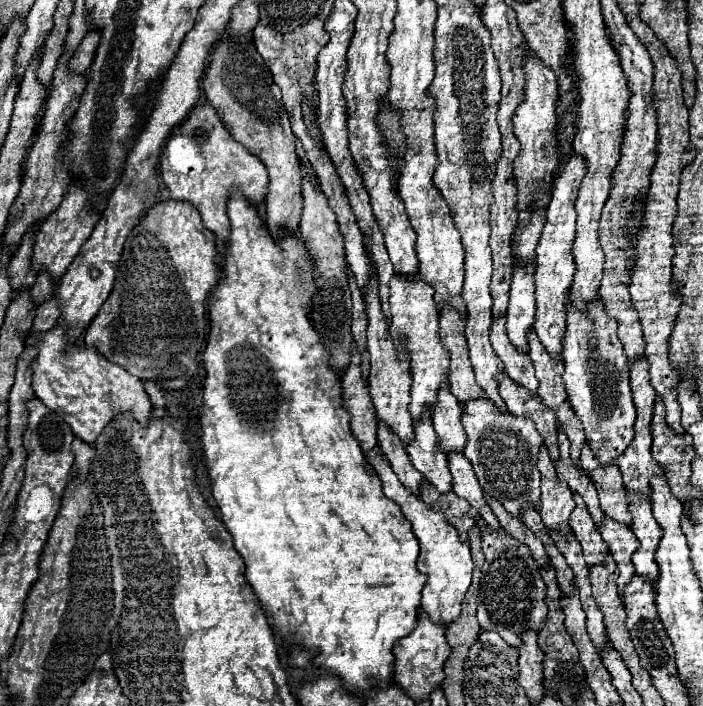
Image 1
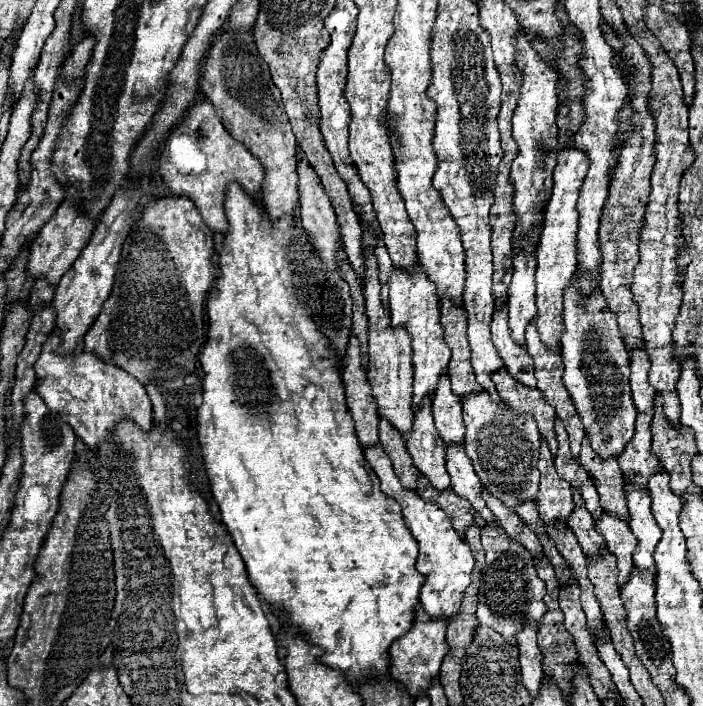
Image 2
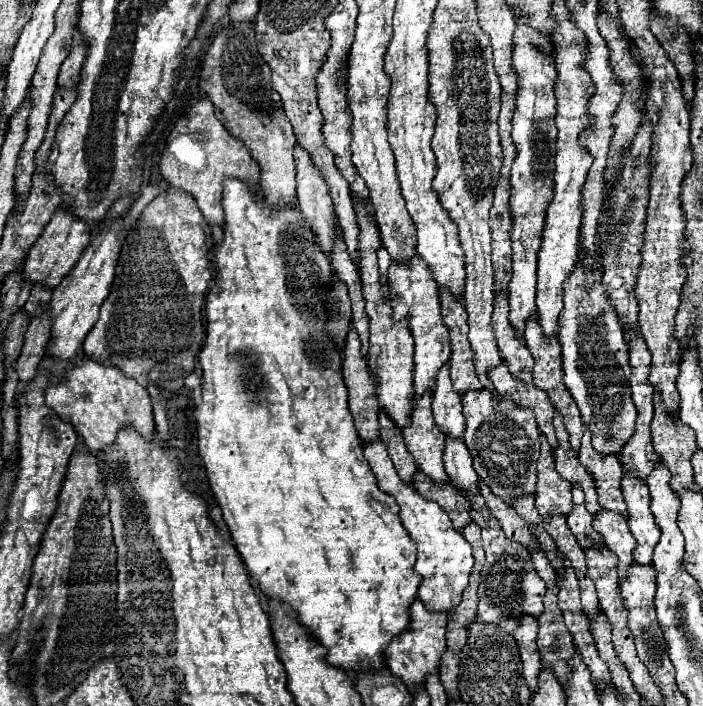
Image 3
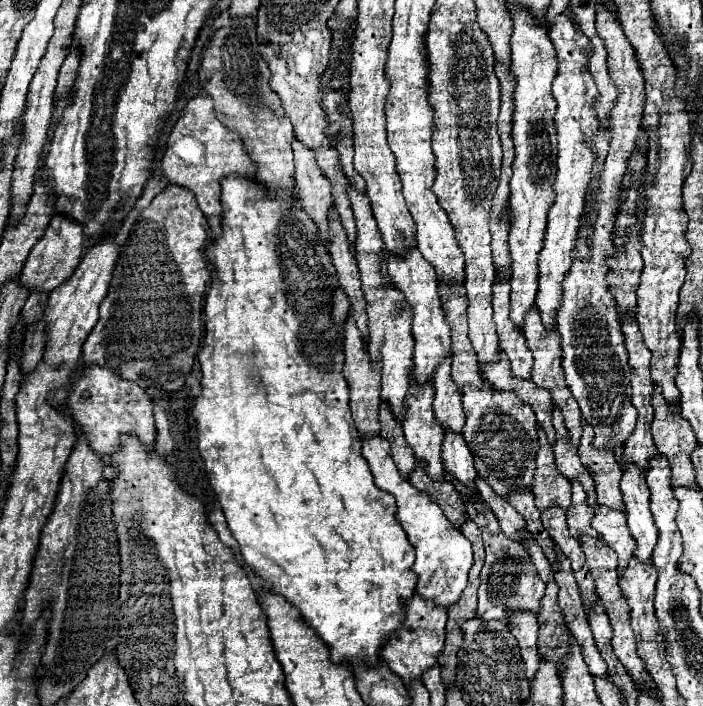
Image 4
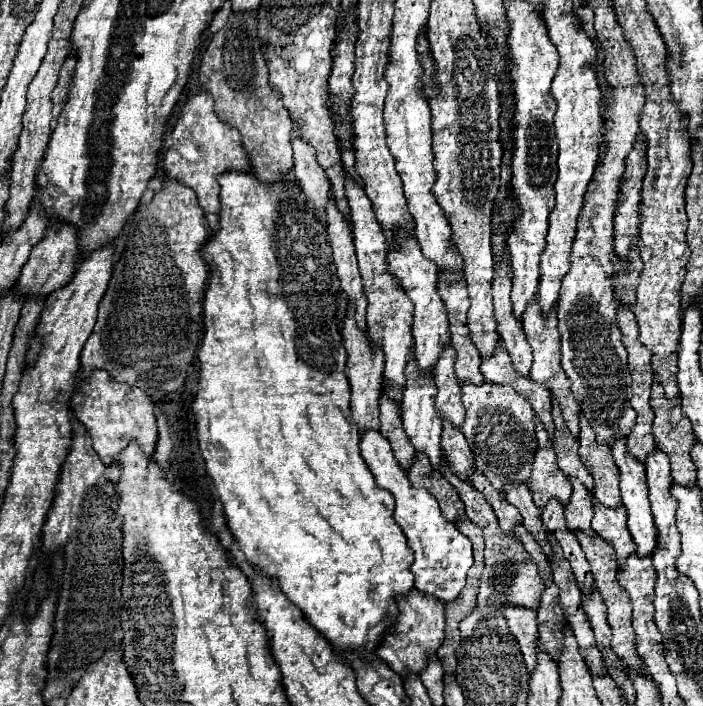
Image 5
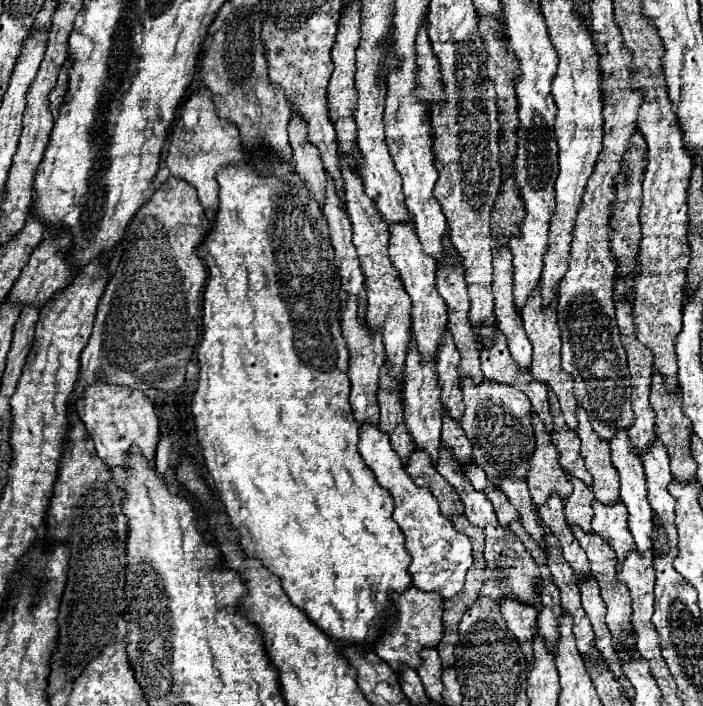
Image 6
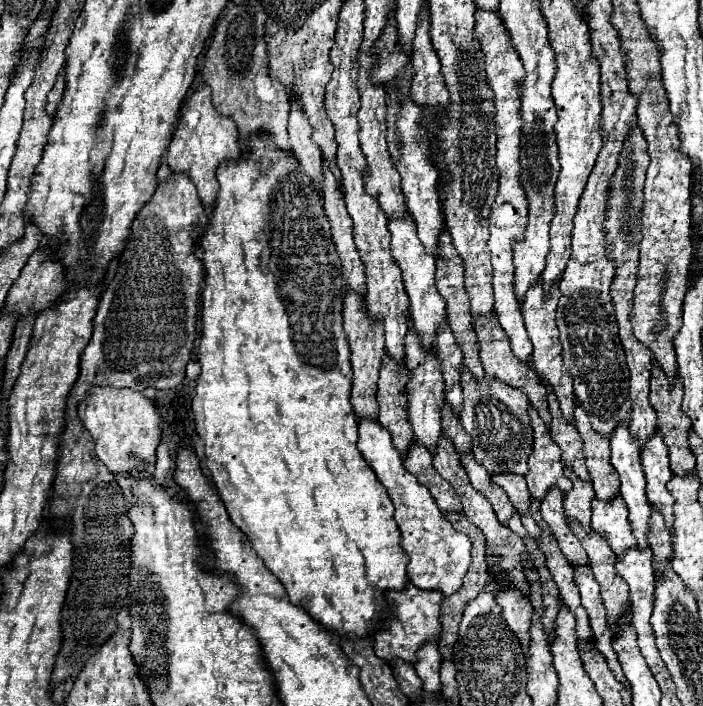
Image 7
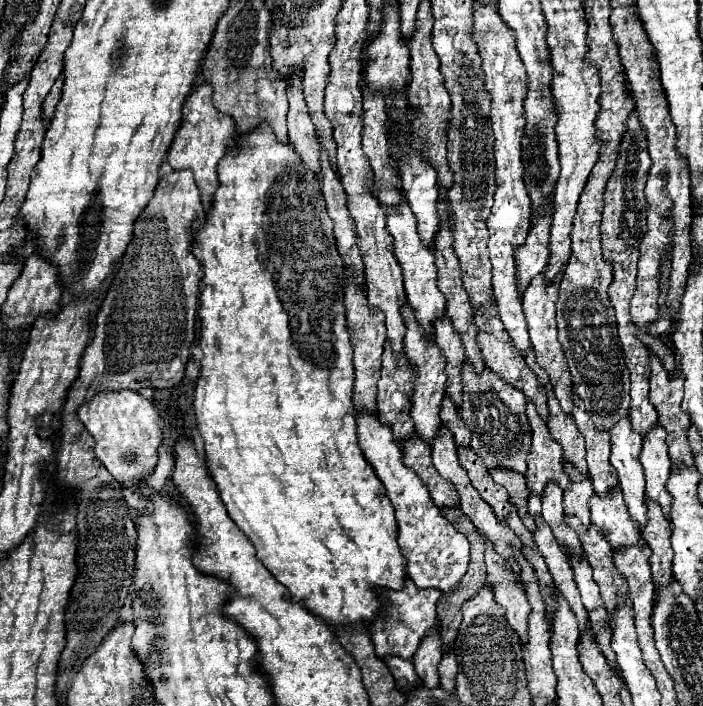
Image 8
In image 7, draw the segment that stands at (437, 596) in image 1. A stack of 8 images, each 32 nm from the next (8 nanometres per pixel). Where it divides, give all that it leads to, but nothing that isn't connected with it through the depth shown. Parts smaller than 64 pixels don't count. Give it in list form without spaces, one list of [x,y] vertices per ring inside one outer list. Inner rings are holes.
[[[360,420],[360,438],[358,450],[362,452],[366,464],[374,470],[380,484],[388,490],[394,502],[394,520],[402,532],[402,548],[410,556],[408,576],[410,582],[420,590],[438,590],[444,596],[452,596],[462,588],[464,574],[468,572],[472,558],[470,558],[470,540],[468,536],[456,532],[446,516],[438,510],[436,500],[428,492],[428,488],[420,486],[416,478],[406,472],[402,464],[402,456],[392,446],[390,432],[380,428],[378,422]]]

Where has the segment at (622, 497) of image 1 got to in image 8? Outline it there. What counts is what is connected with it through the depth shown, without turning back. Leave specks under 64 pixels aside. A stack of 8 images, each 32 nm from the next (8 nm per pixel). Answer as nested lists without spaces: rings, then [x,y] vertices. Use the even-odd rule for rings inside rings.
[[[574,394],[574,422],[586,440],[586,462],[594,482],[596,496],[608,496],[618,486],[616,470],[610,464],[610,436],[594,428],[590,416],[584,410],[584,402]]]

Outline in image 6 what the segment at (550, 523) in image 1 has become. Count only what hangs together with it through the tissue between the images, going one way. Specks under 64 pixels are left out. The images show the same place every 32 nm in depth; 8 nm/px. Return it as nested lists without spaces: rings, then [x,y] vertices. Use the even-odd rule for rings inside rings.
[[[532,414],[532,424],[536,434],[536,450],[526,480],[532,500],[536,506],[542,506],[552,494],[560,496],[562,500],[568,500],[572,492],[572,484],[558,464],[556,446],[552,444],[550,434],[546,432],[542,420],[536,414]]]

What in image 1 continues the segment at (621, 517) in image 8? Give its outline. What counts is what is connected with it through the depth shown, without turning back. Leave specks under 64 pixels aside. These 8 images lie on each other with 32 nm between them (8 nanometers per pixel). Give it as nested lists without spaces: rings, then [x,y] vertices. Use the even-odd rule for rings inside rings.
[[[604,518],[604,524],[598,528],[598,532],[602,534],[604,542],[608,544],[608,550],[614,556],[616,566],[620,570],[618,594],[622,598],[624,596],[624,588],[632,582],[632,576],[634,576],[632,554],[638,548],[638,540],[636,540],[634,532],[628,526],[622,526],[616,520],[612,520],[612,518]]]

